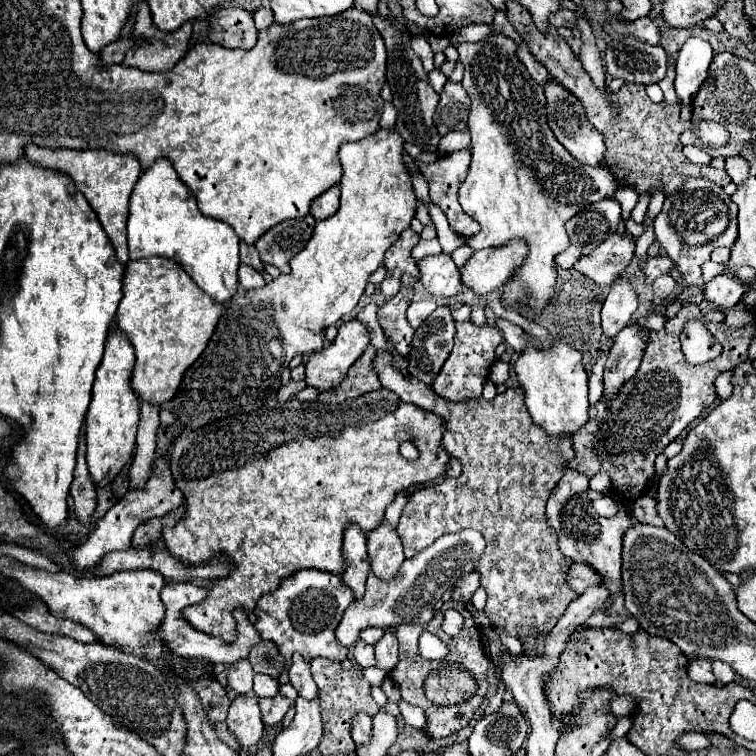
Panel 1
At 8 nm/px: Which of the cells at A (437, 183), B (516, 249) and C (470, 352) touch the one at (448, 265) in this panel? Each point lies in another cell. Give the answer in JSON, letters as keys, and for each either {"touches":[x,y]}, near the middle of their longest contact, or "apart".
{"A":"apart","B":{"touches":[462,279]},"C":"apart"}

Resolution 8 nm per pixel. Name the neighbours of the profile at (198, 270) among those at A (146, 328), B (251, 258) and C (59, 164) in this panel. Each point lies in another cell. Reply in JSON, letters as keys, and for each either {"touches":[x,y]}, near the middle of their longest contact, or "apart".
{"A":{"touches":[185,273]},"B":{"touches":[238,252]},"C":{"touches":[128,215]}}

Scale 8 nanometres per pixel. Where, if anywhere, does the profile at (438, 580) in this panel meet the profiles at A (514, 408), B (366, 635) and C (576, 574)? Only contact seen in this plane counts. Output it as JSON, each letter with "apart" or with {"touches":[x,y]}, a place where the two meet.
{"A":{"touches":[453,532]},"B":{"touches":[369,626]},"C":"apart"}

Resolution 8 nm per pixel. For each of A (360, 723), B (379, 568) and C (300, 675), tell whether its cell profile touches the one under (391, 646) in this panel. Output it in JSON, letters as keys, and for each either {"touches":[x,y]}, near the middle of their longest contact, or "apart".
{"A":"apart","B":"apart","C":"apart"}

